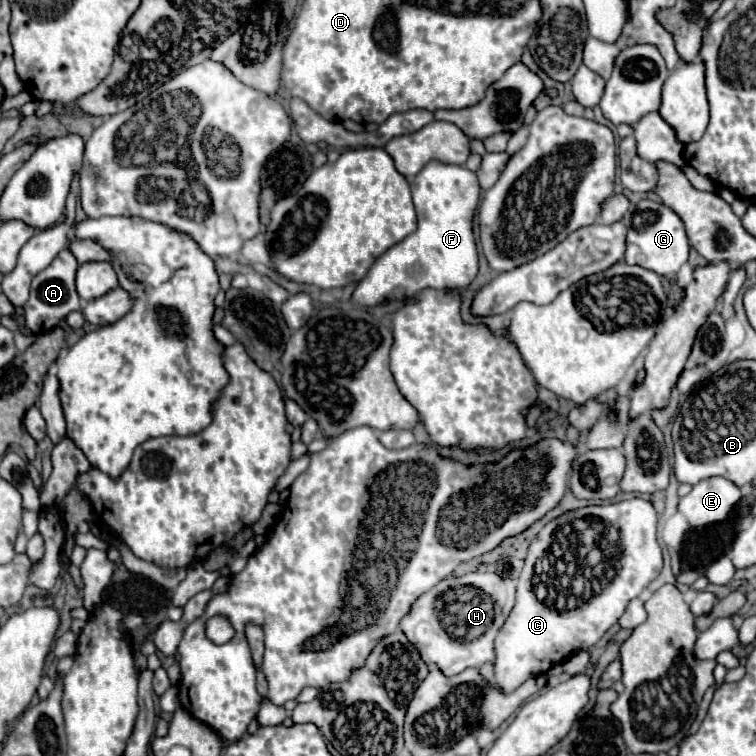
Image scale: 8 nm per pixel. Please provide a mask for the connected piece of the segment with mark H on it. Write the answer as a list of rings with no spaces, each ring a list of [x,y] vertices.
[[[469,572],[465,576],[449,576],[421,594],[411,612],[399,622],[401,632],[415,646],[427,666],[437,666],[445,676],[455,676],[465,668],[479,668],[495,658],[495,638],[515,606],[515,582],[495,572]]]

